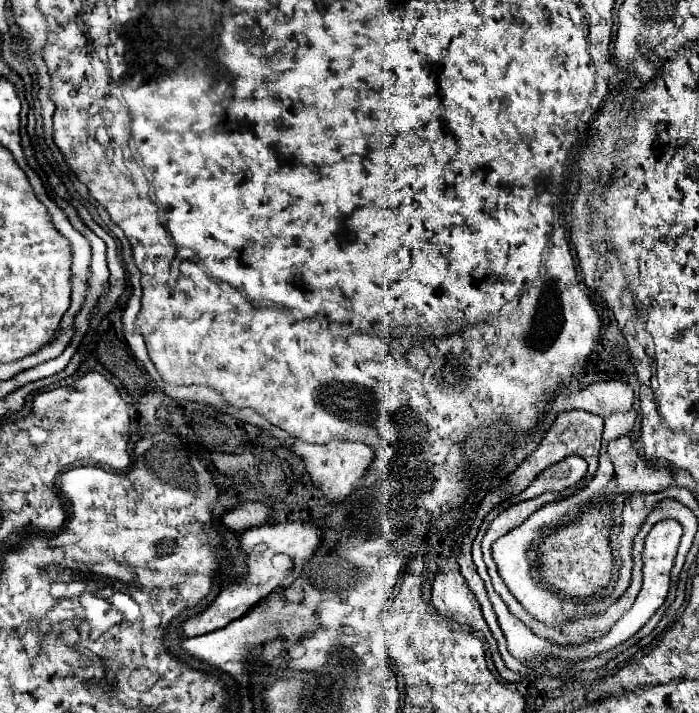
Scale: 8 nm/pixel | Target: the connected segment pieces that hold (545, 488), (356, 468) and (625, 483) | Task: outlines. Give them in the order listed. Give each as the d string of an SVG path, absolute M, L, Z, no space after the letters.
M568 456L558 464L550 466L542 472L524 492L520 492L520 500L528 500L540 496L544 492L562 492L566 488L576 486L586 474L586 462L580 456Z
M284 438L282 446L290 448L296 456L304 460L304 466L312 478L312 484L330 500L330 502L342 502L356 486L356 482L364 476L370 462L374 460L374 450L370 450L366 444L350 442L350 440L332 440L326 446L314 446L306 444L302 440Z
M620 436L608 444L608 456L614 464L618 492L660 492L674 484L674 476L666 466L652 466L634 448L630 436Z

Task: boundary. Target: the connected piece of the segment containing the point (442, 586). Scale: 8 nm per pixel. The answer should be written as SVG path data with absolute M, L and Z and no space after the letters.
M454 556L446 558L442 572L436 576L436 580L434 580L434 584L432 584L432 604L434 604L436 612L438 612L440 616L444 616L446 620L452 620L452 622L456 622L456 624L460 624L460 626L468 626L470 630L480 632L480 634L486 638L488 648L490 648L490 654L492 654L492 660L494 660L494 666L496 666L496 670L500 672L502 678L508 678L508 682L522 682L522 680L524 680L520 674L508 670L506 664L504 664L504 660L502 660L502 656L498 656L496 640L494 640L492 632L490 632L490 628L486 626L486 622L484 622L484 618L482 618L482 612L480 612L480 604L478 604L478 600L474 598L472 590L468 588L464 576L460 574L460 568L458 568L458 562L456 562Z

